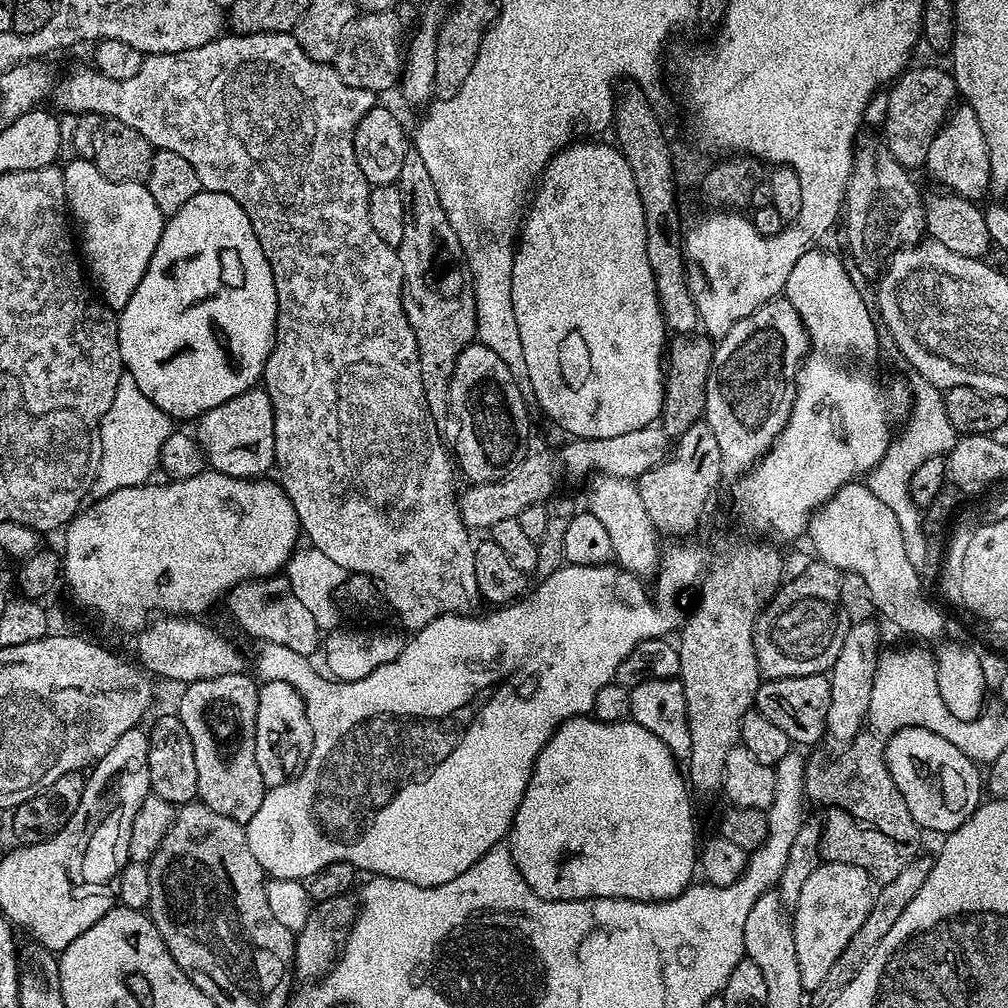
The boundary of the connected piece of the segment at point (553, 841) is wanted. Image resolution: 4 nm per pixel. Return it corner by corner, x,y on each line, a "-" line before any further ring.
591,715
575,716
566,722
562,722
556,727
552,737
546,742
546,746
538,754
538,758
532,767
532,777
526,786
526,794
522,794
522,802
518,806
518,810
512,819
512,826
510,829
510,847
512,849
512,857
518,866
518,870
522,874
522,878
526,882
526,886
530,886
530,890
534,890
534,894
538,894
547,900
597,900
598,898
614,898
615,900
669,900
678,894
686,891
689,884
693,883
694,877
698,872
698,840
696,844
696,824
692,821
692,800
690,795
689,785
686,783
685,773
678,765
677,757
672,755
671,750
666,747
658,738
654,738
654,734
650,734
650,730
646,730
646,726
638,726
635,720
629,718
626,720
619,720
618,722
602,722
593,718

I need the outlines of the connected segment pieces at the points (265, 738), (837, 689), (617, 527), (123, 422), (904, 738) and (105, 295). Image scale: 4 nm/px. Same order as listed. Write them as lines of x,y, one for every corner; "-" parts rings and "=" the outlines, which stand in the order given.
265,679
259,689
254,726
254,762
258,762
265,785
284,784
300,771
304,757
312,748
312,731
306,718
306,706
292,685
281,680
=
863,620
860,624
849,627
846,638
842,642
842,650
838,650
838,658
832,663
828,681
830,682
830,711
826,714
827,735
839,742
847,742
865,731
868,711
870,710
870,690
874,690
876,666
882,655
880,648
880,632
872,620
=
603,474
597,475
588,486
587,511
592,512
594,518
598,518
598,522
602,522
602,527
610,533
615,563
638,577
648,578
648,575
651,577
660,566
662,540
654,522
650,522
650,513
642,502
639,487
631,480
=
121,376
118,390
114,390
114,402
110,402
110,410
106,410
100,423
102,458
91,495
99,498
126,486
149,483
153,479
152,471
155,473
160,467
162,442
170,438
172,431
173,417
167,416
161,408
154,406
154,402
150,402
150,398
146,398
146,394
138,390
138,382
134,382
132,376
=
897,728
887,737
884,757
898,786
898,794
906,798
906,806
921,829
939,834
953,832
982,803
982,774
975,760
966,758
954,742
946,742
942,734
925,728
=
72,158
69,164
63,165
65,200
71,219
80,227
78,232
78,252
82,257
83,267
89,277
96,276
95,287
100,287
99,295
105,304
113,310
119,310
130,302
134,290
138,290
138,282
142,282
142,274
150,266
150,258
154,258
154,250
158,250
158,242
162,238
162,230
166,218
158,210
154,198
150,198
150,190
144,184
134,182
114,182
97,170
91,160

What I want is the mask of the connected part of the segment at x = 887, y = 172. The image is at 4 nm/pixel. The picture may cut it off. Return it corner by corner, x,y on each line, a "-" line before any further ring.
880,142
862,144
854,152
852,173
844,195
842,224
848,227
848,248
852,251
854,268
856,263
855,271
876,278
893,252
921,243
926,232
924,200
912,181
913,173
896,161
887,146

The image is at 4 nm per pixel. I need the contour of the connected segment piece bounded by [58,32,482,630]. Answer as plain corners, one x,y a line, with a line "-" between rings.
259,32
258,34
250,34
248,36
222,34
217,40
210,41
206,46
198,46
194,50
182,50
174,54
159,52
157,56
145,55
142,66
134,78
122,78
121,80
106,78
106,74
96,71
95,67
88,66
88,68
80,68
77,72
70,73
61,84
59,81
58,92
59,88
60,104
66,111
72,112
71,114
93,112
110,120
126,122
126,126
138,130
138,134
145,136
152,144
153,149
162,152
173,152
174,154
179,154
181,158
186,158
186,162
190,162
190,166
194,166
194,174
198,174
198,182
203,191
226,194
230,198
234,198
234,202
238,202
238,206
242,206
242,210
246,210
246,218
250,218
250,226
254,226
254,234
258,234
258,246
262,246
262,254
266,254
266,262
270,262
270,270
274,274
274,290
276,291
276,339
272,341
272,353
268,355
268,361
264,363
264,374
262,377
262,387
268,393
272,409
274,410
275,467
278,469
278,472
280,468
278,483
283,486
284,493
290,498
290,502
300,518
300,526
306,540
308,536
307,543
311,547
322,550
322,554
326,554
333,562
338,562
338,566
342,566
348,573
357,572
363,576
369,576
371,580
376,581
381,590
384,591
387,607
391,611
392,608
396,611
396,616
405,624
405,626
403,625
405,629
422,629
430,622
437,620
440,616
475,613
479,609
476,607
481,607
482,604
478,588
478,574
474,574
476,544
474,540
468,537
471,536
470,530
464,524
464,519
460,516
457,493
455,491
452,493
452,468
454,472
454,460
450,455
449,449
448,452
444,449
443,442
445,441
442,439
442,435
438,429
435,428
435,422
431,418
430,410
426,404
426,397
423,394
422,379
419,374
418,346
415,345
414,333
410,330
410,323
407,322
406,312
402,304
402,265
398,262
398,254
395,248
391,248
386,242
382,242
382,238
378,238
378,234
374,234
374,226
370,226
370,210
368,209
370,185
362,174
362,170
358,170
358,162
354,158
354,130
358,126
358,122
362,122
362,118
366,118
368,111
377,107
377,93
370,90
358,90
358,86
346,86
346,82
342,82
342,78
338,78
336,69
332,64
314,62
314,58
310,58
305,54
302,46
298,46
296,37
292,32

